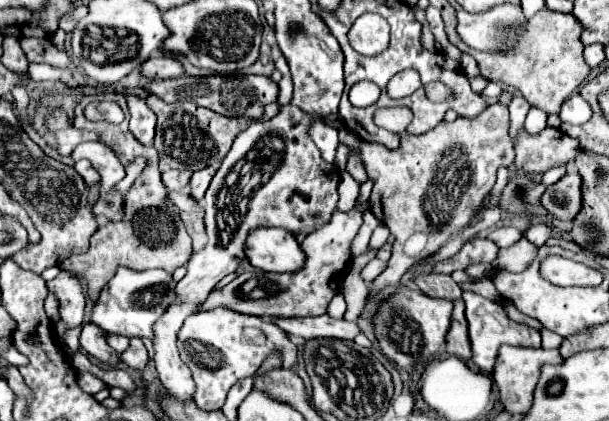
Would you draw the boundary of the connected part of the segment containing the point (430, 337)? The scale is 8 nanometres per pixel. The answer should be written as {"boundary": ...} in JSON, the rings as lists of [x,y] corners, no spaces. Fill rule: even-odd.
{"boundary":[[[410,289],[392,293],[382,303],[374,319],[376,323],[374,331],[382,353],[404,369],[430,361],[444,347],[446,333],[450,329],[450,315],[452,315],[452,301],[432,299],[420,291],[410,291]]]}

